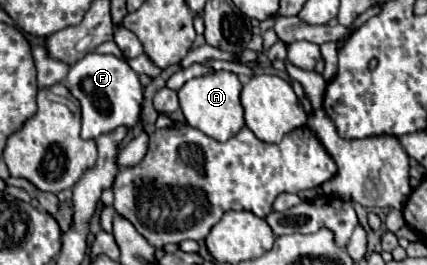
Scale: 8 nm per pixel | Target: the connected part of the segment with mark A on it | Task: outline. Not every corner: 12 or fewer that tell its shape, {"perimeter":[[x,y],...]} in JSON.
{"perimeter":[[214,71],[178,97],[192,127],[228,141],[244,127],[242,83]]}

